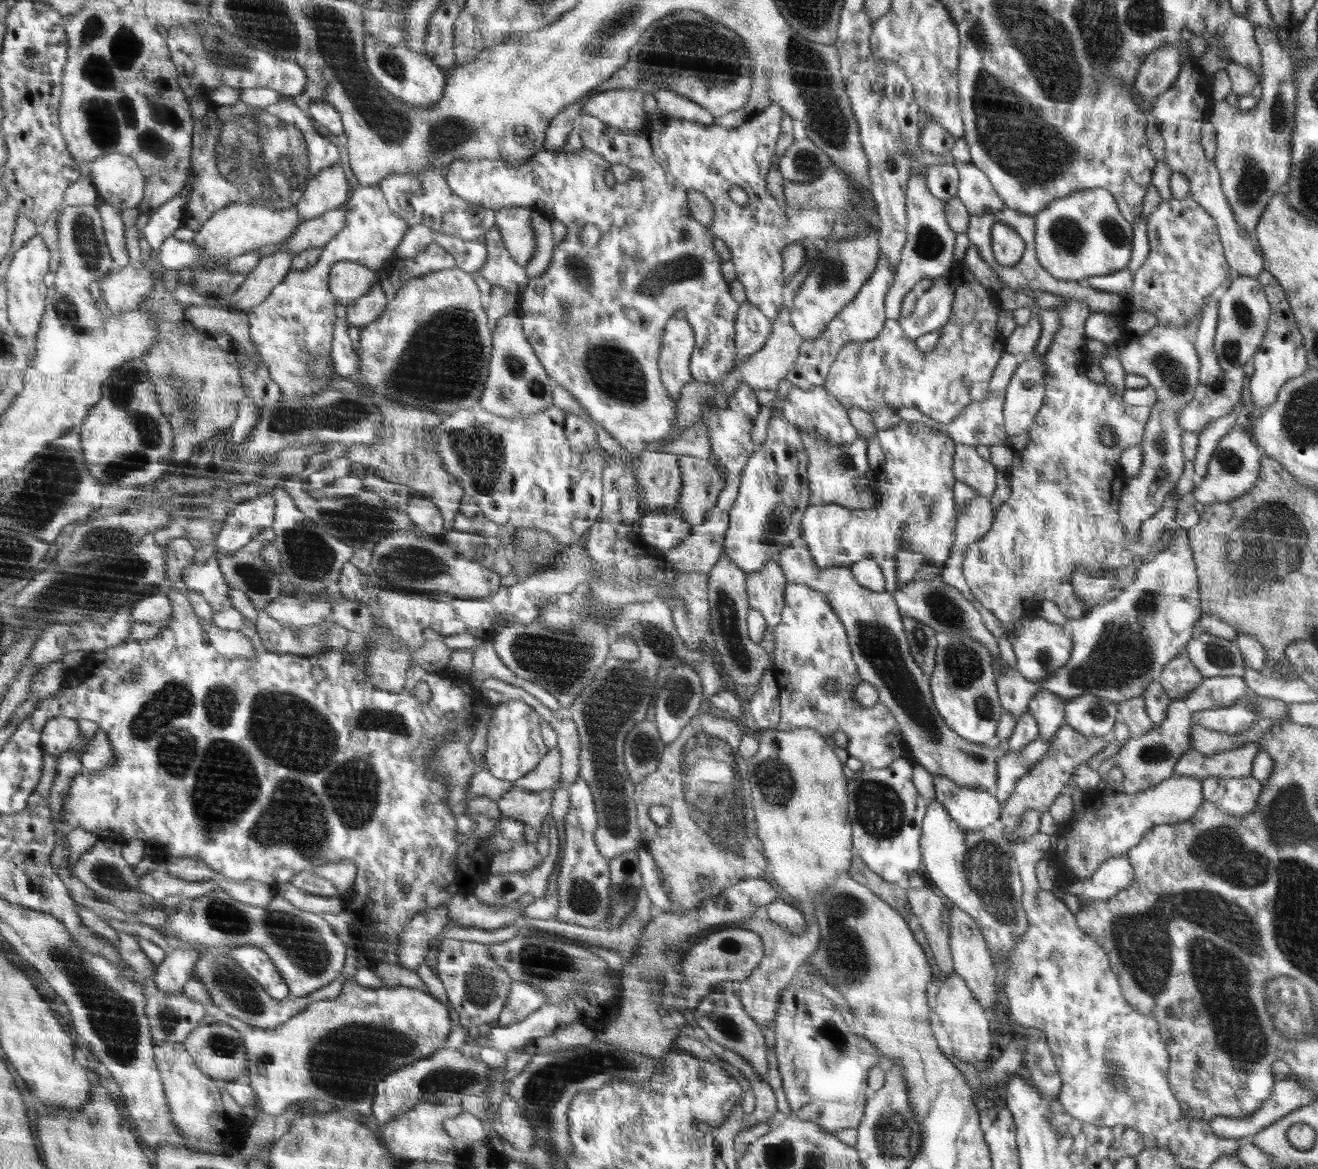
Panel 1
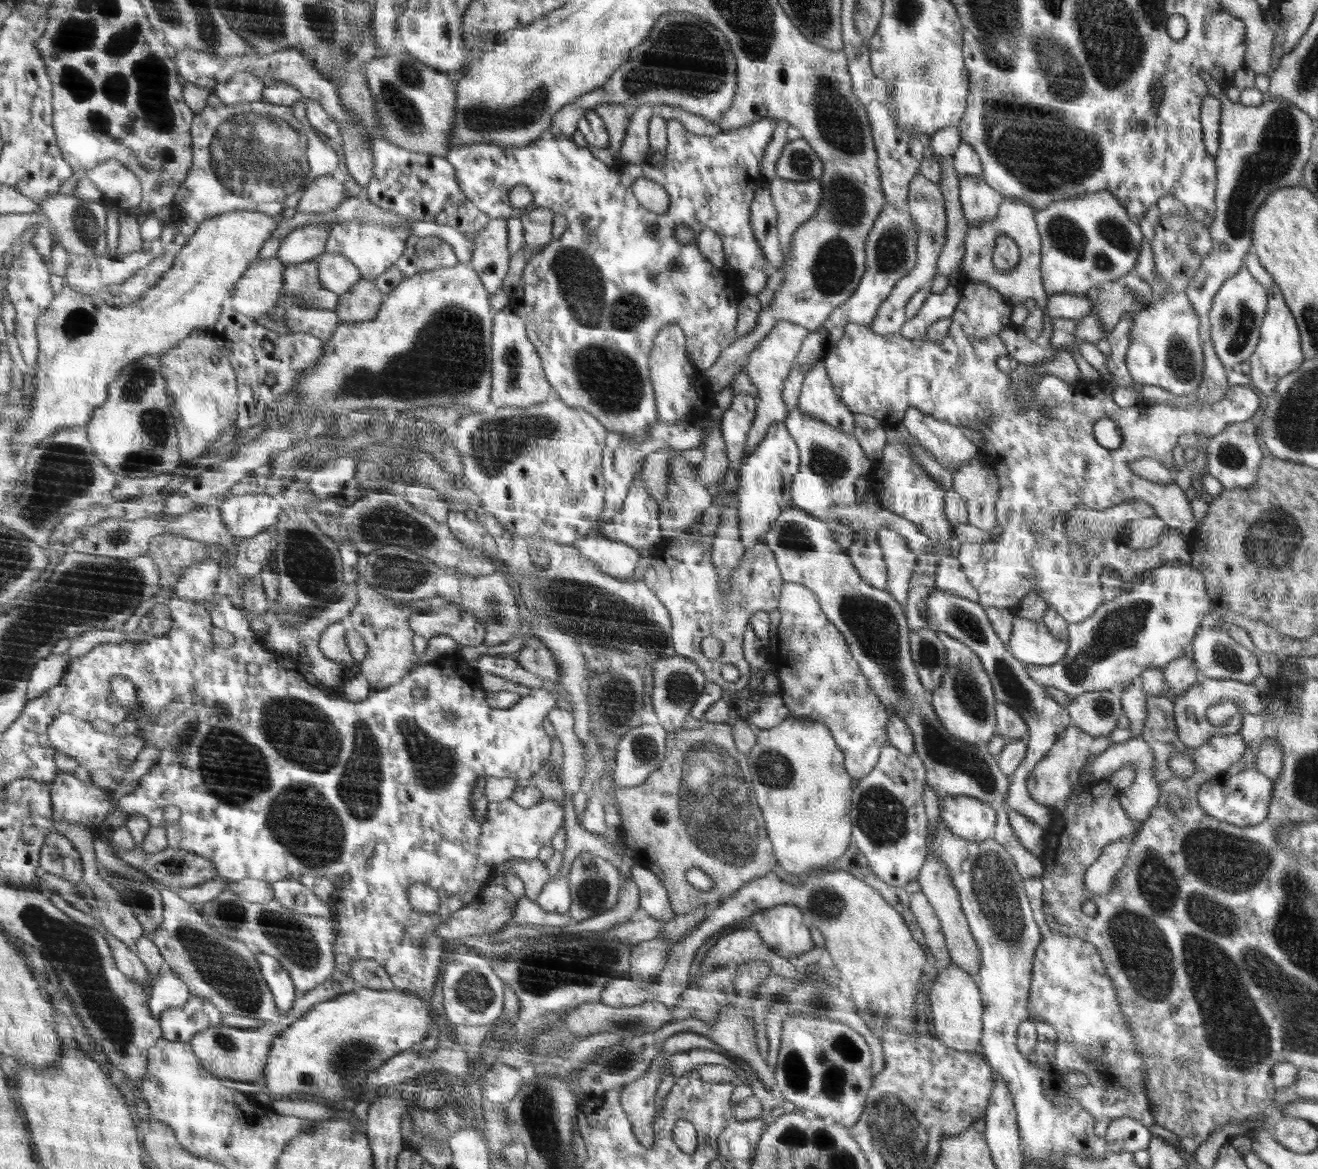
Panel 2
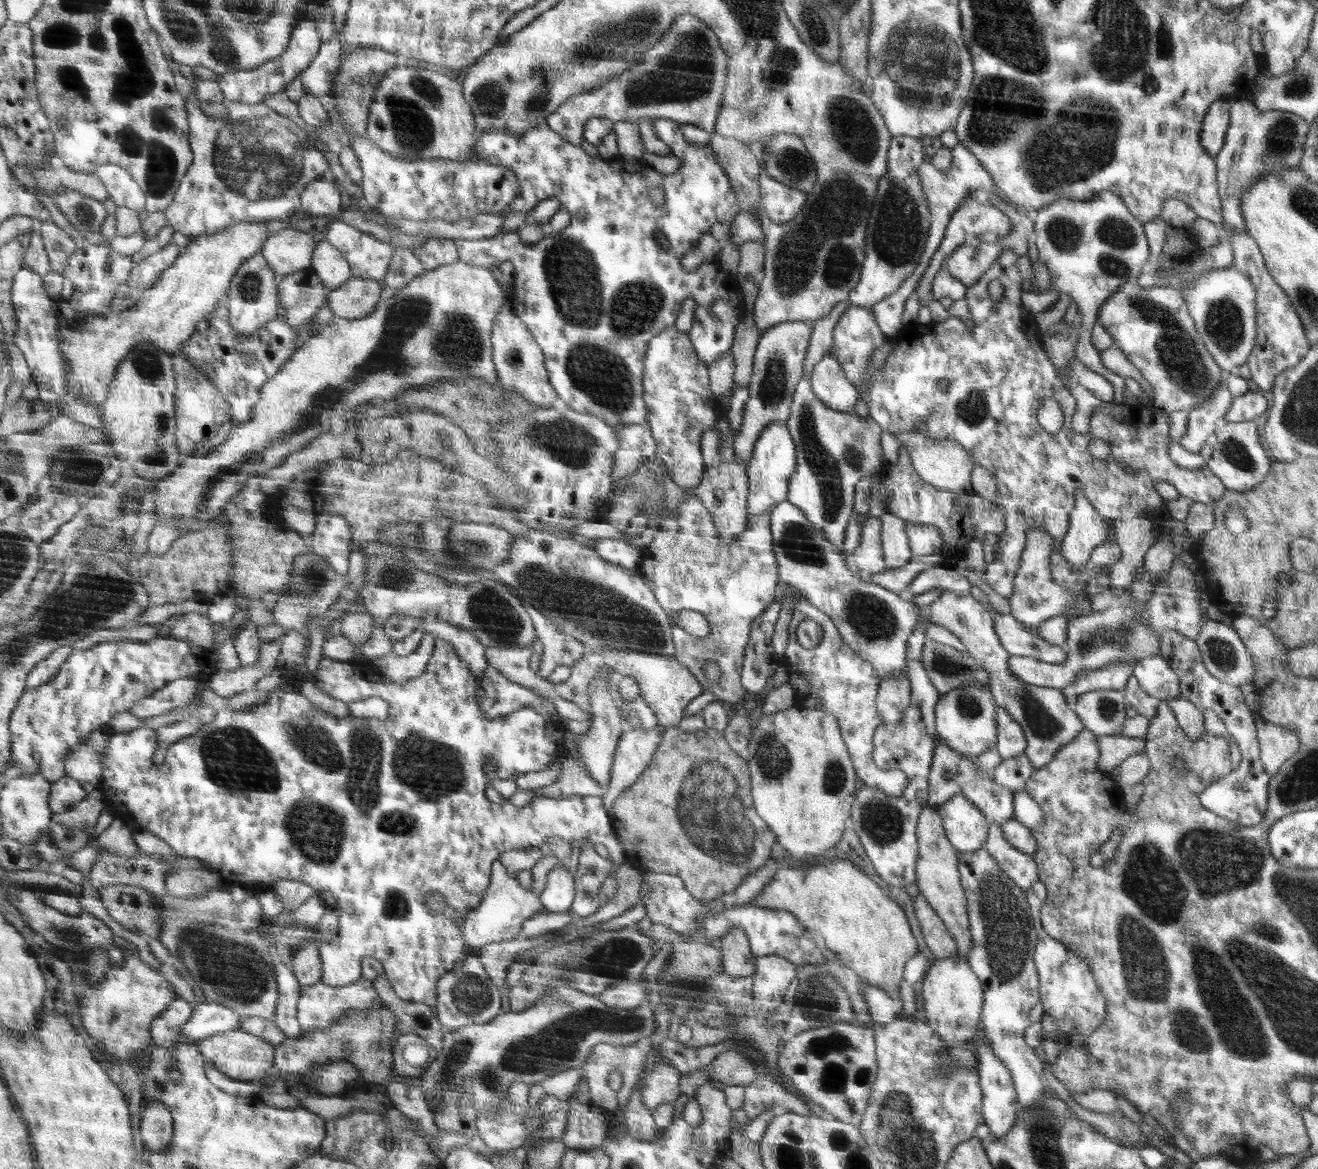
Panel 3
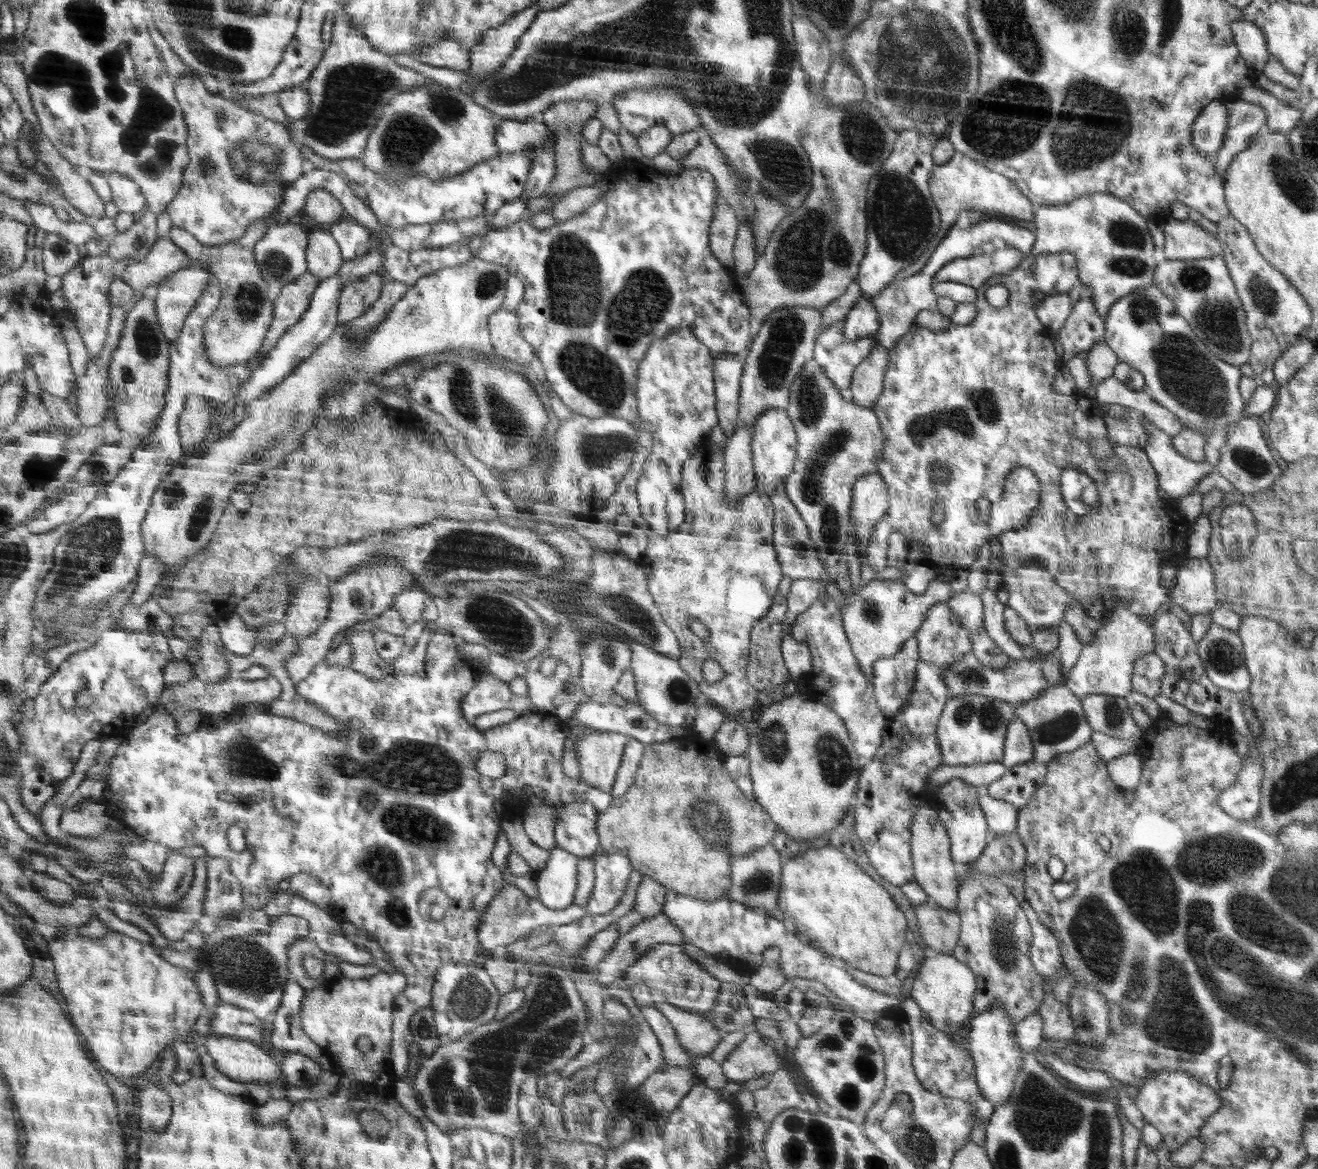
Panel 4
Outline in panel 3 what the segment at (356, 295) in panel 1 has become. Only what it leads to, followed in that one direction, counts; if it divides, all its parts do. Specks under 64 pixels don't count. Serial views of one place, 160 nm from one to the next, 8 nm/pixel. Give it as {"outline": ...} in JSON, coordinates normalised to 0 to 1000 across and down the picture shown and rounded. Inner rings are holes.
{"outline":[[[247,203],[241,207],[235,229],[243,241],[252,249],[268,237],[263,220]]]}

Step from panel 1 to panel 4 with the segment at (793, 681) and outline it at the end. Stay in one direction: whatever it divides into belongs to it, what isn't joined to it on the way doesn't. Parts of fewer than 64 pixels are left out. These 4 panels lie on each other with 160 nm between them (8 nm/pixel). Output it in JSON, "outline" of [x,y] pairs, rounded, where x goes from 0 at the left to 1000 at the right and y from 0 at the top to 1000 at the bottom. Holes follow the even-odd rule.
{"outline":[[[624,509],[618,517],[604,529],[599,543],[603,548],[612,549],[616,562],[615,572],[606,579],[607,583],[611,586],[611,591],[608,595],[626,602],[640,614],[650,645],[650,654],[654,657],[662,652],[669,635],[670,625],[674,622],[675,614],[671,612],[663,598],[662,582],[657,580],[647,560],[635,516],[631,511]]]}

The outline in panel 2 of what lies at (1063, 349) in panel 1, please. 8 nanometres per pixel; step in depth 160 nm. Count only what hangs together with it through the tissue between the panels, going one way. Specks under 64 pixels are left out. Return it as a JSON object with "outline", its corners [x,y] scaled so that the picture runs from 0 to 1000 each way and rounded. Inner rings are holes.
{"outline":[[[728,240],[727,243],[725,245],[728,248],[728,259],[726,260],[724,269],[722,270],[722,278],[719,280],[719,289],[713,291],[713,293],[703,293],[702,288],[697,289],[687,289],[684,287],[684,285],[677,285],[677,286],[665,286],[662,284],[659,280],[655,280],[650,278],[649,276],[643,277],[642,281],[640,281],[640,288],[634,293],[634,296],[632,296],[630,300],[627,301],[624,311],[619,311],[610,322],[610,327],[608,328],[608,336],[605,341],[605,348],[610,354],[615,355],[615,357],[619,357],[621,359],[624,359],[629,364],[634,364],[637,368],[640,368],[643,370],[646,370],[646,368],[649,364],[649,353],[657,354],[659,356],[663,357],[665,359],[670,360],[674,359],[674,361],[681,361],[684,363],[684,358],[686,358],[686,352],[689,349],[697,349],[701,352],[708,356],[712,359],[719,361],[724,364],[735,364],[735,366],[740,366],[741,368],[744,368],[746,375],[747,377],[745,380],[746,388],[748,392],[748,396],[752,398],[753,400],[756,408],[757,408],[757,413],[759,415],[759,421],[757,428],[755,431],[755,442],[756,443],[756,448],[760,452],[760,457],[755,462],[750,463],[747,466],[743,466],[742,464],[730,464],[728,469],[728,474],[725,476],[728,479],[728,482],[730,486],[731,491],[737,498],[738,503],[742,506],[742,514],[745,520],[759,520],[759,522],[765,522],[765,524],[770,524],[770,522],[774,520],[774,514],[778,512],[778,509],[781,509],[781,506],[787,506],[794,517],[794,519],[800,521],[801,524],[807,530],[812,533],[821,532],[824,529],[829,527],[829,524],[831,524],[833,521],[833,518],[838,514],[838,508],[835,506],[835,501],[834,499],[834,494],[838,489],[844,489],[845,492],[847,492],[851,495],[854,500],[858,499],[865,489],[869,489],[869,488],[876,488],[879,486],[879,484],[885,483],[885,482],[898,482],[898,483],[903,483],[904,482],[904,477],[903,477],[903,471],[901,467],[899,458],[903,456],[907,452],[906,441],[904,440],[904,435],[904,428],[901,422],[897,420],[895,417],[890,411],[888,414],[879,414],[873,412],[869,409],[862,407],[857,401],[857,398],[860,393],[865,392],[866,390],[871,390],[882,396],[884,399],[886,399],[887,402],[892,400],[892,395],[890,394],[890,384],[894,382],[894,374],[900,371],[900,370],[906,370],[910,370],[914,375],[917,375],[926,371],[931,364],[939,361],[944,361],[945,359],[949,359],[951,356],[951,352],[954,351],[956,347],[956,343],[954,338],[948,333],[948,330],[942,330],[942,328],[935,328],[930,333],[929,339],[917,346],[917,344],[913,344],[910,342],[907,339],[905,339],[905,345],[903,348],[891,348],[888,345],[881,345],[876,346],[860,346],[858,348],[851,348],[848,347],[844,342],[844,336],[847,331],[859,331],[860,327],[857,322],[857,317],[855,316],[854,311],[854,303],[855,302],[855,298],[857,296],[859,291],[858,281],[859,281],[859,273],[858,267],[854,267],[851,273],[846,277],[846,280],[843,282],[841,287],[841,292],[843,294],[843,302],[842,305],[840,305],[841,315],[842,318],[842,322],[839,325],[835,325],[831,328],[825,328],[824,325],[816,326],[814,323],[807,326],[805,323],[803,323],[800,321],[791,320],[791,323],[788,325],[785,330],[785,340],[785,343],[784,344],[784,350],[781,352],[775,352],[775,346],[772,341],[772,339],[770,337],[769,332],[768,332],[767,325],[765,323],[763,319],[761,319],[756,313],[756,308],[759,305],[765,305],[763,297],[758,291],[758,284],[762,281],[766,281],[769,278],[767,275],[768,270],[768,262],[763,258],[763,255],[756,248],[753,247],[750,243],[748,243],[745,240],[732,240]],[[792,350],[794,354],[791,354],[789,351]],[[750,353],[753,354],[751,358]],[[835,358],[841,358],[844,359],[851,370],[851,378],[848,383],[841,386],[840,383],[835,382],[832,374],[830,373],[829,368],[830,364]],[[866,426],[868,429],[870,429],[876,435],[876,440],[882,444],[885,448],[884,454],[880,458],[879,465],[877,468],[874,469],[857,469],[854,468],[854,464],[851,457],[844,459],[841,460],[841,463],[837,463],[833,458],[828,458],[828,460],[825,463],[822,463],[821,466],[818,464],[813,464],[808,456],[808,448],[810,447],[810,442],[813,442],[813,436],[818,435],[819,432],[822,432],[826,435],[830,435],[835,438],[835,436],[844,435],[848,431],[853,429],[859,429],[861,427]]]}

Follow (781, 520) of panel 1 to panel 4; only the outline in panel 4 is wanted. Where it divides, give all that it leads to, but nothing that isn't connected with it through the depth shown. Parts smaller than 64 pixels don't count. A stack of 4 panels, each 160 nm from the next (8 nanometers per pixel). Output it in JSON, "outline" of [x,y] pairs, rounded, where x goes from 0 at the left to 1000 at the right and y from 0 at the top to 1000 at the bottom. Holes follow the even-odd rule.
{"outline":[[[581,350],[571,366],[571,399],[574,420],[585,425],[590,421],[590,413],[594,413],[601,404],[605,391],[605,373],[602,364],[596,350]]]}

